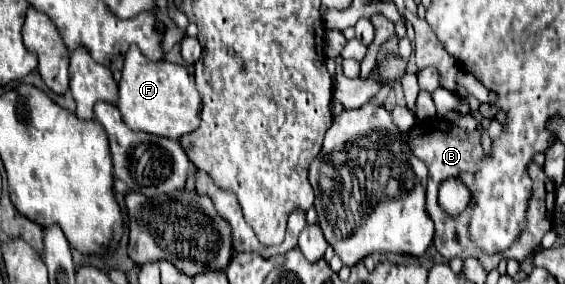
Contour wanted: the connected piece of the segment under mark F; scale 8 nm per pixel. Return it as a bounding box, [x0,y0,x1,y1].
[116,45,202,139]

